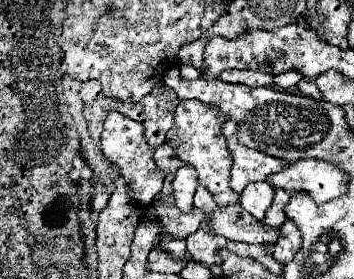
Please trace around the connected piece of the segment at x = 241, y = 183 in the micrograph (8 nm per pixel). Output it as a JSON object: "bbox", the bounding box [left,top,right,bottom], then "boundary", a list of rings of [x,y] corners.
{"bbox":[222,123,286,195],"boundary":[[[224,123],[222,125],[222,135],[226,137],[228,149],[232,153],[232,169],[230,169],[230,187],[240,195],[244,187],[252,181],[264,181],[266,175],[280,171],[280,167],[286,165],[282,159],[274,159],[266,153],[242,147],[238,139],[234,137],[236,123]]]}

